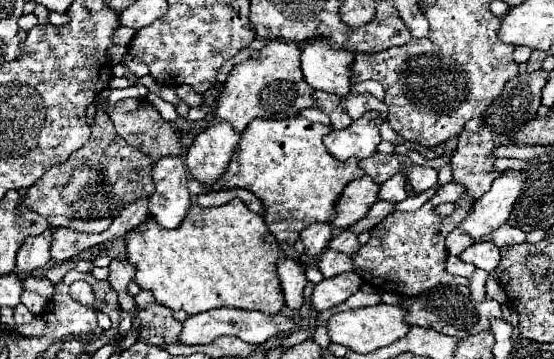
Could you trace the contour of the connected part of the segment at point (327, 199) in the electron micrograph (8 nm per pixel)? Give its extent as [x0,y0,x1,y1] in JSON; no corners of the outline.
[212,116,364,244]

